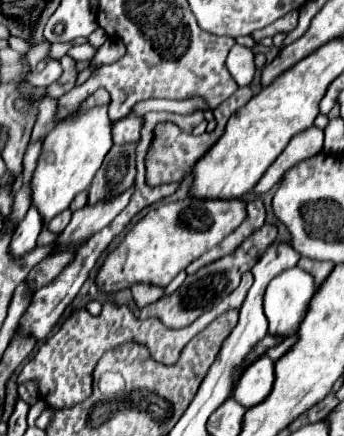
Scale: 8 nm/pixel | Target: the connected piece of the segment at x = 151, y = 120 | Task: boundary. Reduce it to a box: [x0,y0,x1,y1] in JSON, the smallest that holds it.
[19,111,203,341]

